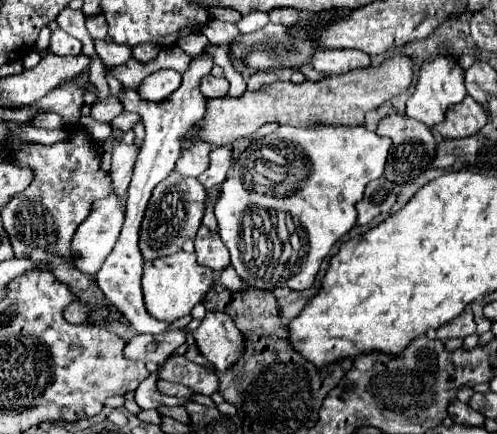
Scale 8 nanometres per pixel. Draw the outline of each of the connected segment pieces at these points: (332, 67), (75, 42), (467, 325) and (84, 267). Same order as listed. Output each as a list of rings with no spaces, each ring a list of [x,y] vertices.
[[[325,49],[313,59],[313,69],[323,75],[341,75],[359,67],[371,67],[371,57],[357,49]]]
[[[55,29],[53,35],[51,35],[51,51],[55,55],[63,55],[63,57],[65,55],[81,55],[81,47],[83,45],[81,45],[79,39],[67,35],[61,29]]]
[[[461,313],[457,319],[451,319],[447,325],[437,329],[437,339],[445,341],[449,337],[467,337],[475,333],[475,321],[471,313]]]
[[[111,193],[105,199],[93,201],[93,209],[89,217],[79,225],[75,237],[73,237],[73,253],[77,255],[77,267],[89,275],[95,275],[103,261],[113,251],[113,245],[121,233],[121,227],[125,223],[125,201],[117,197],[117,193]]]

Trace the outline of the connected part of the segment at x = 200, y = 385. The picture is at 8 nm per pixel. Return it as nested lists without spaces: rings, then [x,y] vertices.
[[[183,355],[169,359],[159,367],[159,379],[181,383],[189,387],[193,393],[213,395],[219,389],[219,375],[215,369],[207,369],[187,361]]]

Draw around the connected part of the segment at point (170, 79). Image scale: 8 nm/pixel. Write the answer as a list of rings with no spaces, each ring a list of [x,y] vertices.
[[[159,69],[143,79],[139,85],[139,95],[143,101],[163,101],[181,85],[181,73],[173,69]]]

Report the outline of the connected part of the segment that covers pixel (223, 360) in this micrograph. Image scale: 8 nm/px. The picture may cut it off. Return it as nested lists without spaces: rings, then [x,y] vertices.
[[[207,311],[201,325],[193,331],[193,337],[201,355],[211,361],[219,373],[231,369],[245,353],[243,333],[227,313]]]

